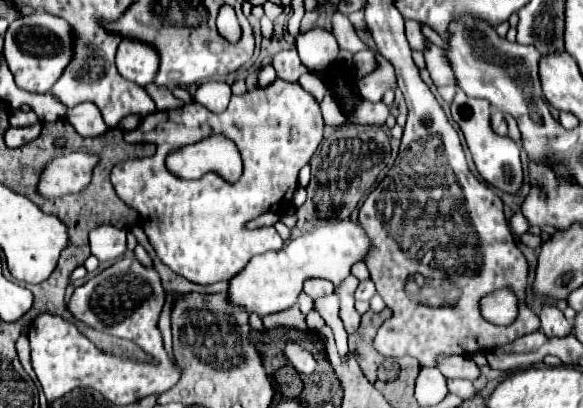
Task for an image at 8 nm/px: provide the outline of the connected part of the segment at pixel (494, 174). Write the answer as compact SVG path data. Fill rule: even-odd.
M458 91L452 105L450 105L450 109L452 109L452 119L460 125L462 133L466 137L466 143L468 143L468 149L472 153L474 165L476 165L478 173L482 175L482 179L486 183L490 183L492 187L498 187L504 193L516 195L524 185L520 147L510 137L498 137L490 129L490 103L486 99L466 97L462 91Z

